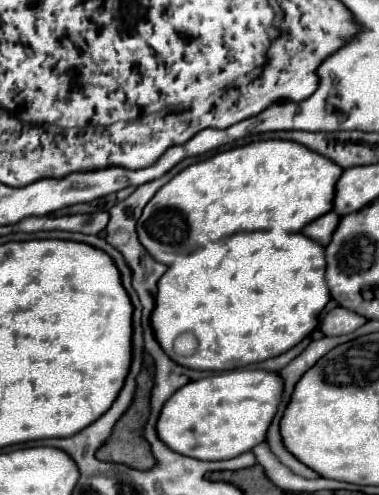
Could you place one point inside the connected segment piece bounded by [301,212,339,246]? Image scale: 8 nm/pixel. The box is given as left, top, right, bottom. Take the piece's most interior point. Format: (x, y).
(320, 230)

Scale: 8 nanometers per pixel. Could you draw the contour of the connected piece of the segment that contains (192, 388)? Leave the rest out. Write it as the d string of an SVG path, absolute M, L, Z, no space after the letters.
M265 370L219 372L179 388L165 404L157 420L157 436L167 448L197 460L229 460L265 440L277 412L283 380Z

